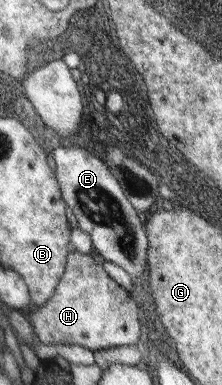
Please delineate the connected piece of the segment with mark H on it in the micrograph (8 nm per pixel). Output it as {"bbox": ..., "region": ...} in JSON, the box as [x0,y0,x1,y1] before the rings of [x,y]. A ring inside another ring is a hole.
{"bbox":[27,252,141,353],"region":[[[69,252],[65,273],[49,301],[27,317],[39,342],[81,345],[94,353],[111,347],[136,346],[141,338],[139,303],[113,280],[90,254]]]}

